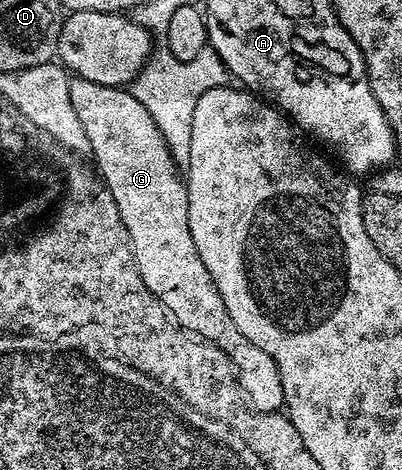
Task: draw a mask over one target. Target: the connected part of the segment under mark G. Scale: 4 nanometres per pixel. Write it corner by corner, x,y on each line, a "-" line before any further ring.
78,78
72,79
69,86
69,99
73,101
73,110
77,110
77,118
81,118
85,138
89,138
91,143
90,155
95,156
94,167
102,183
109,190
113,202
117,202
121,222
125,222
125,230
131,239
135,265
145,286
149,286
151,293
166,306
167,311
175,317
175,321
185,331
194,332
202,340
212,340
231,359
231,365
235,367
239,377
239,387
243,389
244,396
256,412
280,411
284,403
281,374
277,362
269,358
265,350
253,346
253,342
249,342
249,338
245,338
245,334
237,330
233,318
229,318
229,310
225,310
225,302
221,302
221,294
209,270
205,270
205,262
201,262
201,254
197,254
193,234
189,234
189,198
184,177
180,173
179,176
175,173
176,162
166,146
161,130
154,124
145,106
137,101
126,87
101,86
97,82

